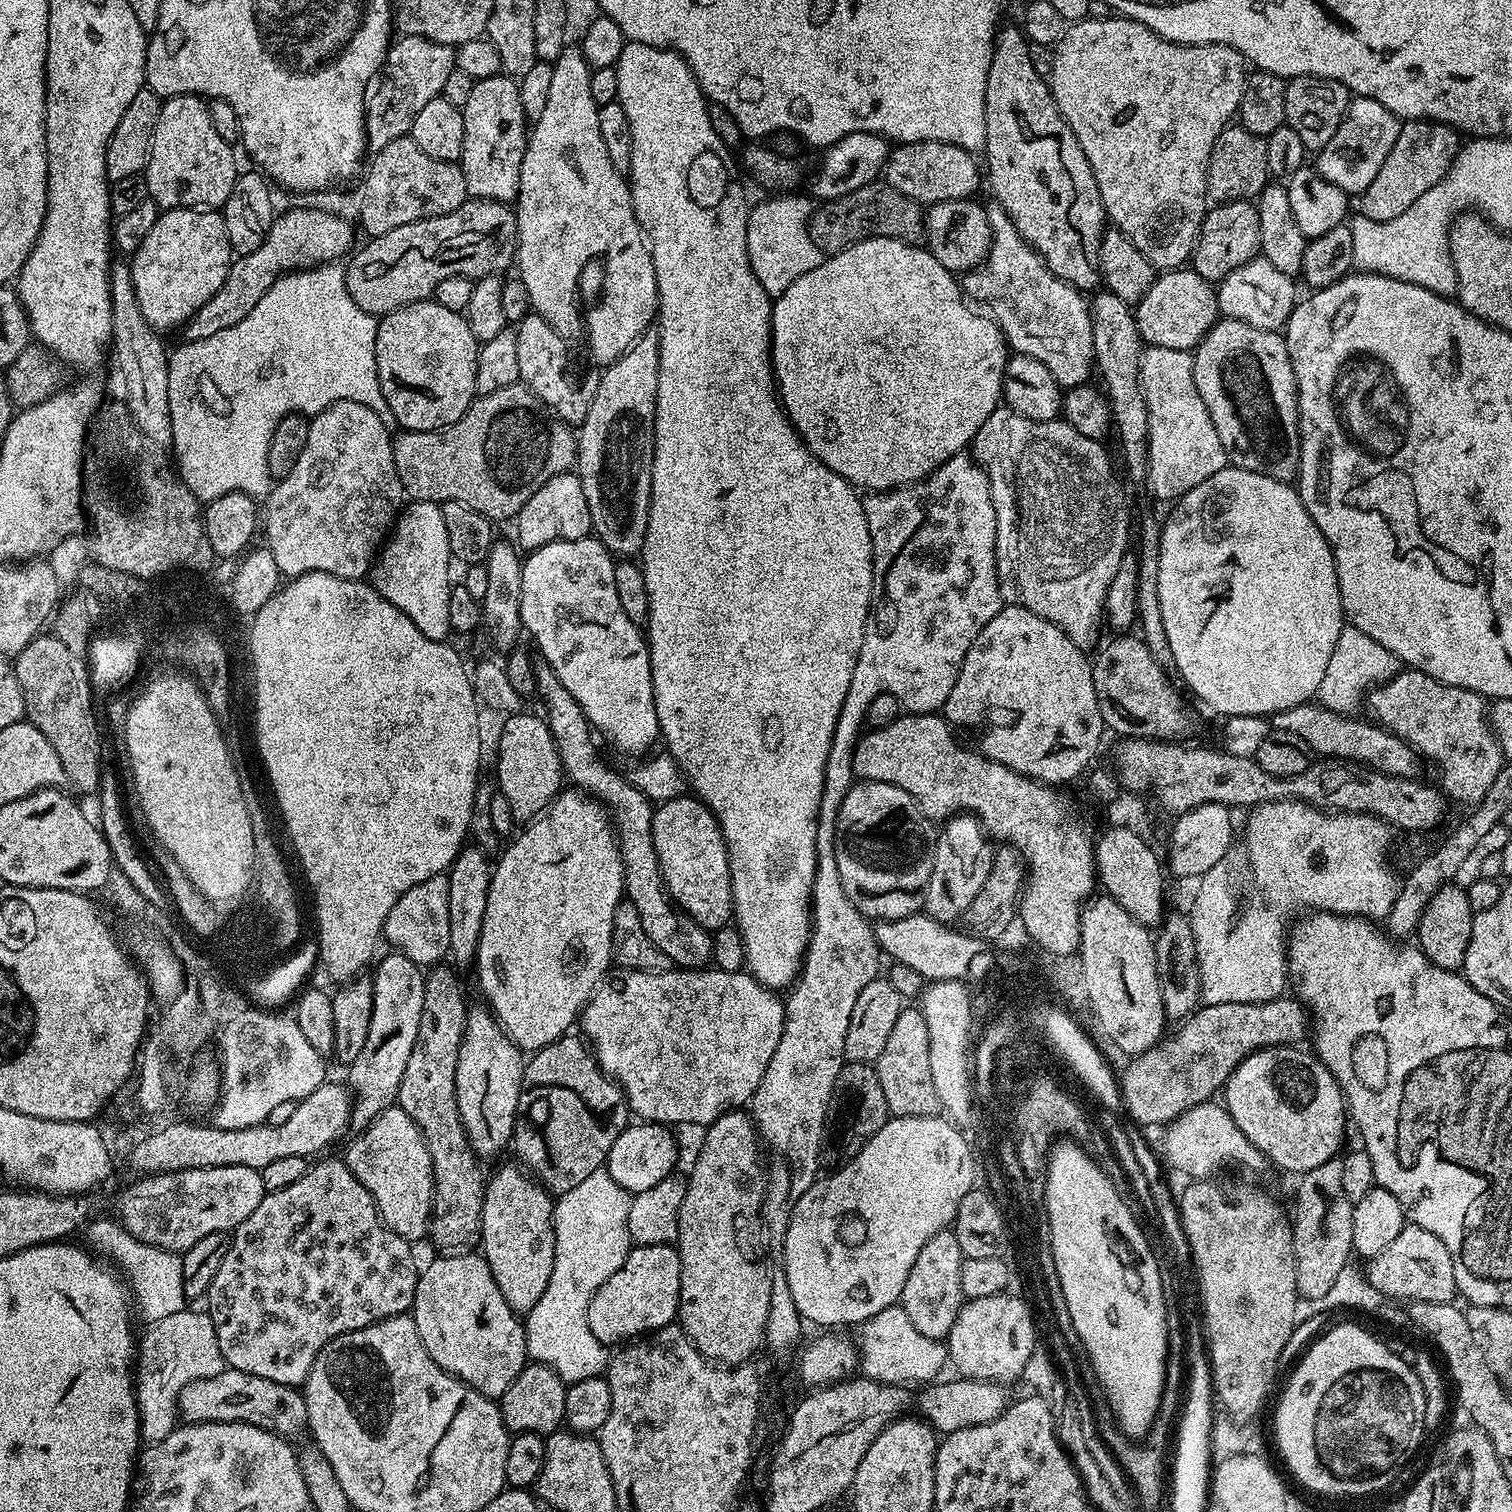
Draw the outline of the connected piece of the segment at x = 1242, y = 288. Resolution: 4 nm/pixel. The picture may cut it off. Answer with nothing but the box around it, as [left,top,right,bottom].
[1216,258,1298,330]

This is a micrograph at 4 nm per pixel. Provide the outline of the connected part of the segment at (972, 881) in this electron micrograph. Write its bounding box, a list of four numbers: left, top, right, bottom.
[923,814,994,925]

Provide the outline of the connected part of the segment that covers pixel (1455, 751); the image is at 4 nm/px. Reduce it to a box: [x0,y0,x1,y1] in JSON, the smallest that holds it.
[1367,670,1506,806]

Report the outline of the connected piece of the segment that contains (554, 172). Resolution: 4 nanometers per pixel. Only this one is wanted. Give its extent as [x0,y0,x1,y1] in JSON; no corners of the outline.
[514,47,656,366]

